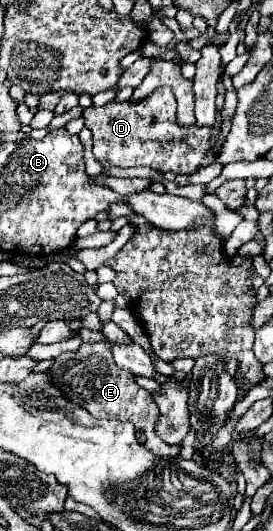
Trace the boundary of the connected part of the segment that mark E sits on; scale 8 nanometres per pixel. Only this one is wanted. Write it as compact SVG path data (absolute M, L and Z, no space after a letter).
M108 338L88 344L82 342L82 346L76 352L64 352L58 358L52 360L50 370L46 370L52 384L78 406L86 408L94 418L118 418L128 420L136 426L136 432L146 436L144 446L160 456L160 458L176 458L180 452L180 446L170 446L162 442L162 438L156 434L156 422L160 418L160 410L152 398L150 392L140 388L136 384L136 376L128 370L122 370L116 366L112 358L112 342Z

